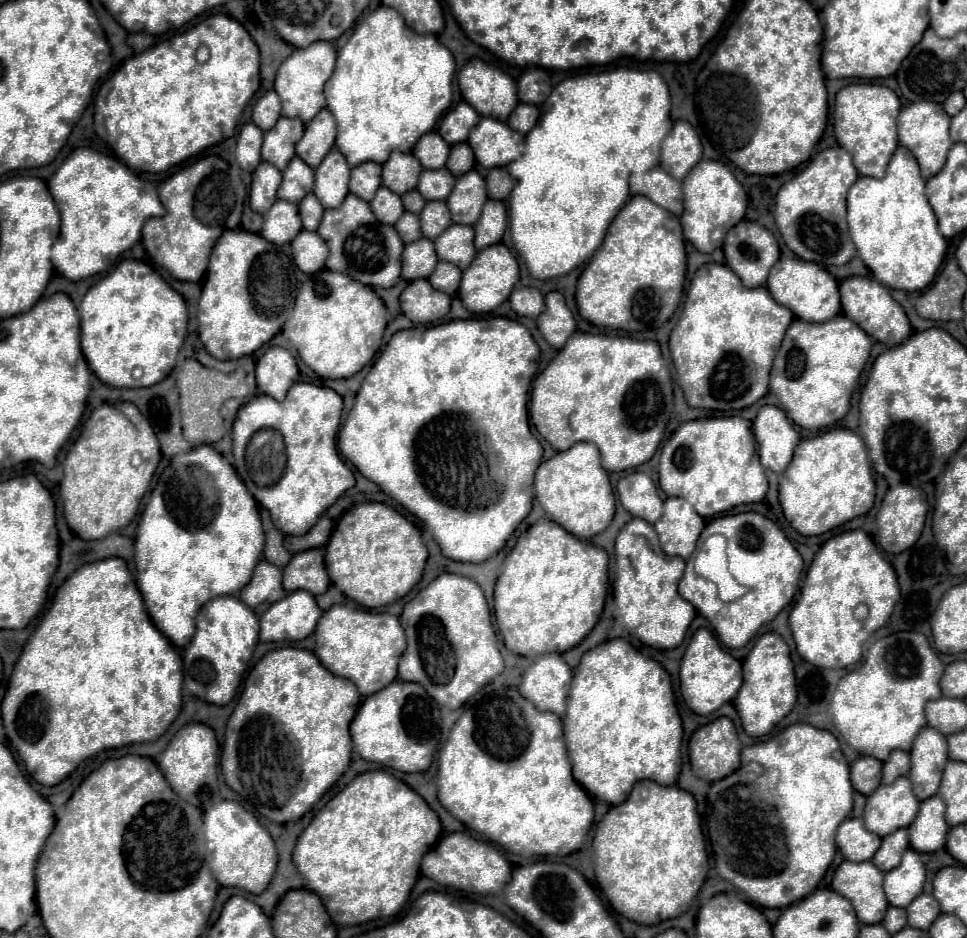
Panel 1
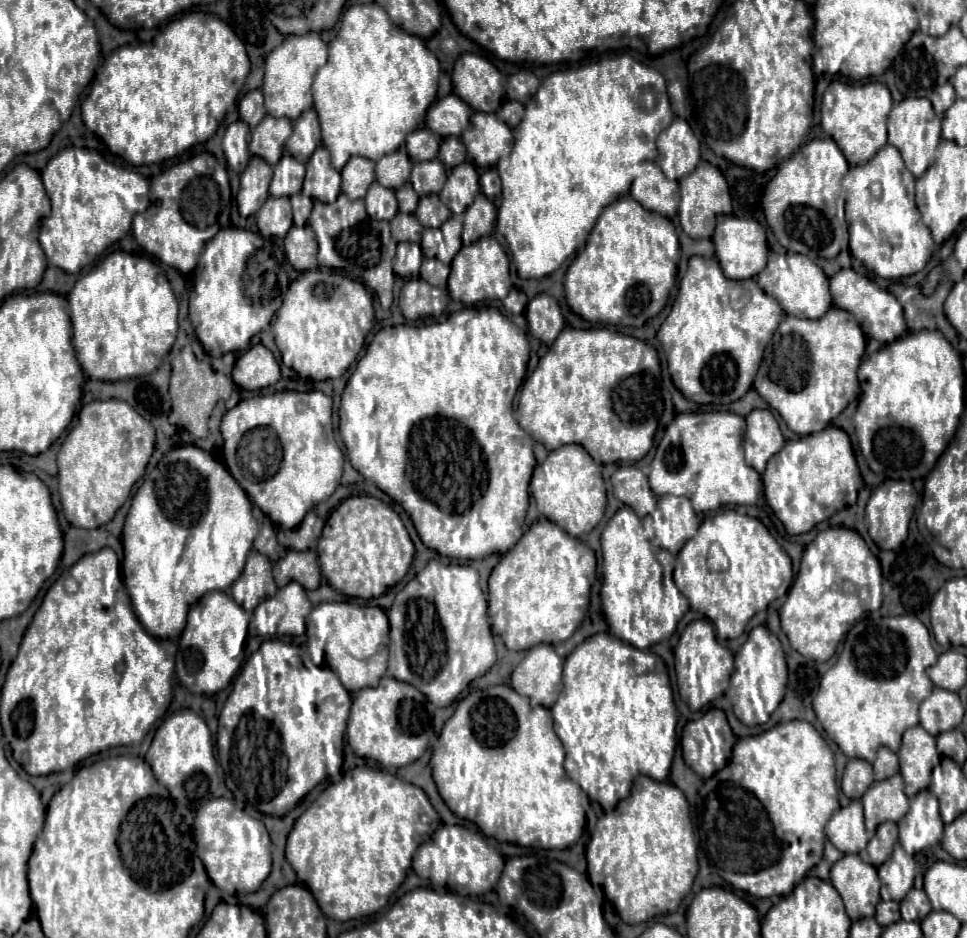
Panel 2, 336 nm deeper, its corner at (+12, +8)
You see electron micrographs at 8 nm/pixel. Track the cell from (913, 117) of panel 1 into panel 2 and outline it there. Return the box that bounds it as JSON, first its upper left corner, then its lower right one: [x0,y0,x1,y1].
[888,97,942,177]

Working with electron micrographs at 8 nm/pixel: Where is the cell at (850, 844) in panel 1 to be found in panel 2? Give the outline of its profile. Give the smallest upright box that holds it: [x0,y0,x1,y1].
[826,799,868,853]

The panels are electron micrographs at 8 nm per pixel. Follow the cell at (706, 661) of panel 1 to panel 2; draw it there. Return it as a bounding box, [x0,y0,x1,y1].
[674,619,734,711]

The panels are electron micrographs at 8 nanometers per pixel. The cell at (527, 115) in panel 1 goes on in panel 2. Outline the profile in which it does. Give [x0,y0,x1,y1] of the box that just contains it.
[496,101,524,127]

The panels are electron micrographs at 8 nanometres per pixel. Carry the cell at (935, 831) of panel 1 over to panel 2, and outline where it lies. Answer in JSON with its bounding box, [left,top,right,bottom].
[898,791,944,853]

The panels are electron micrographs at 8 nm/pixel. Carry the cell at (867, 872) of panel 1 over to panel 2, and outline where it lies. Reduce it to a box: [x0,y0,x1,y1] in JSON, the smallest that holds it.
[830,855,880,921]

